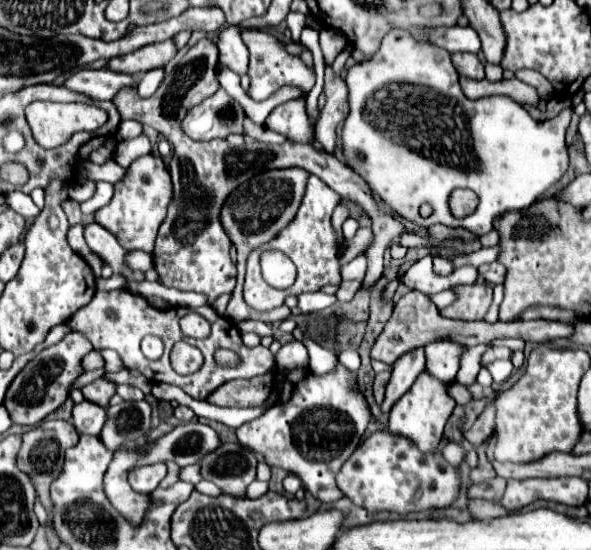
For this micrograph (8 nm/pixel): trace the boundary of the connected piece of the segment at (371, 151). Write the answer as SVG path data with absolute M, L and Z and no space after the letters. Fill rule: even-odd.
M391 30L369 62L359 62L349 68L345 82L349 86L351 108L343 128L343 152L347 164L365 178L371 192L377 194L397 216L419 226L429 228L433 224L443 224L449 228L465 228L475 236L489 234L497 216L509 210L529 208L569 168L565 130L571 120L571 110L563 110L553 120L537 122L523 106L505 96L467 100L459 86L459 74L451 64L451 54L443 48L415 42L405 30ZM455 188L471 188L479 196L477 210L463 220L453 218L447 206L449 194ZM423 202L433 206L429 218L421 218L419 214Z

